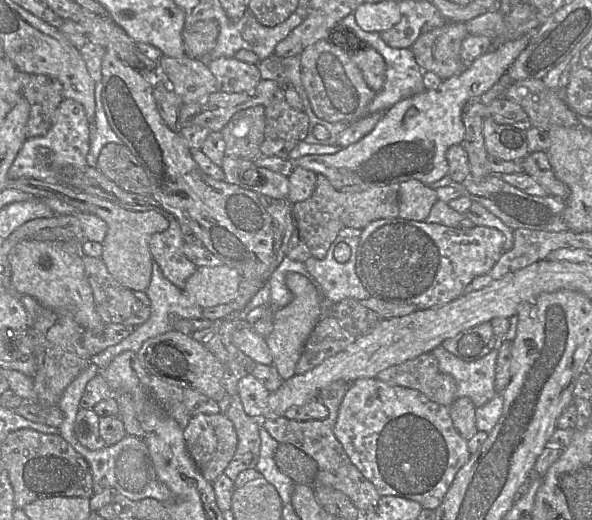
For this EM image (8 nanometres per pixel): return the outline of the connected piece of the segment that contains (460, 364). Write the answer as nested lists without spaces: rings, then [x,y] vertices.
[[[441,344],[431,351],[438,361],[439,370],[455,379],[457,386],[456,399],[468,397],[476,408],[486,404],[497,395],[494,389],[494,381],[498,352],[499,344],[482,358],[476,361],[465,361],[450,353]]]

